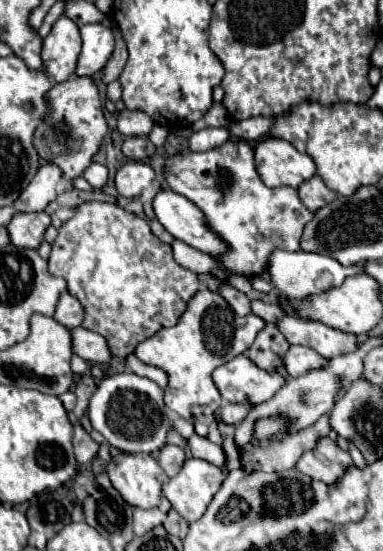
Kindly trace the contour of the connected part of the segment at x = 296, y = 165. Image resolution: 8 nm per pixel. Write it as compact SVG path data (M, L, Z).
M266 137L256 145L256 171L268 187L298 187L316 173L310 155L300 153L284 139Z

